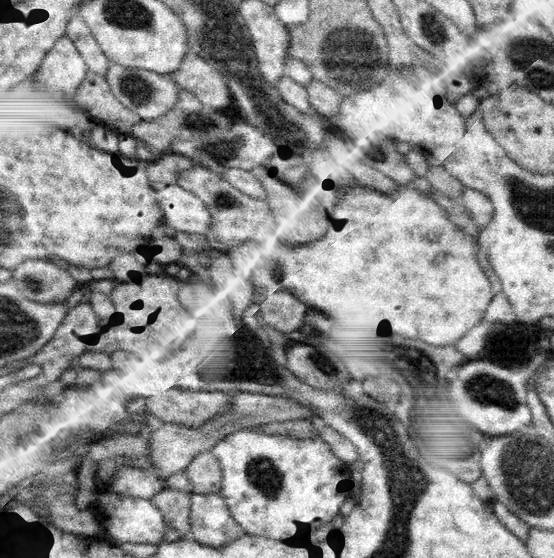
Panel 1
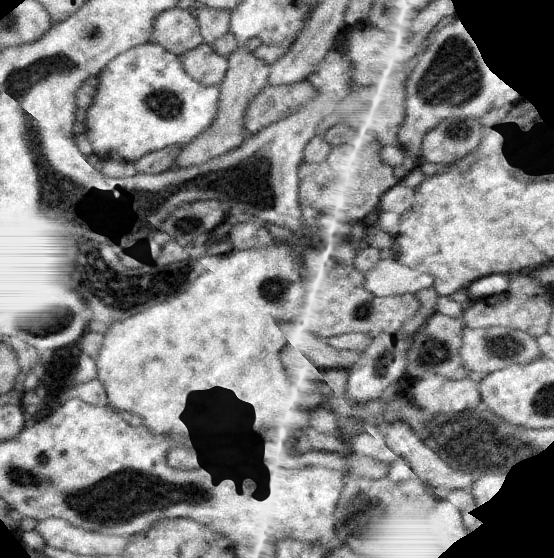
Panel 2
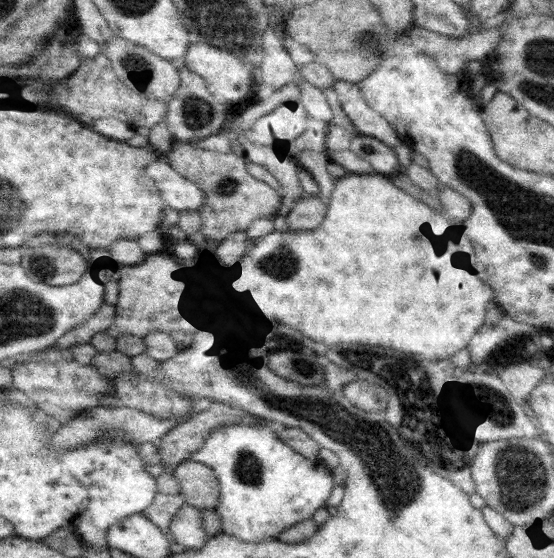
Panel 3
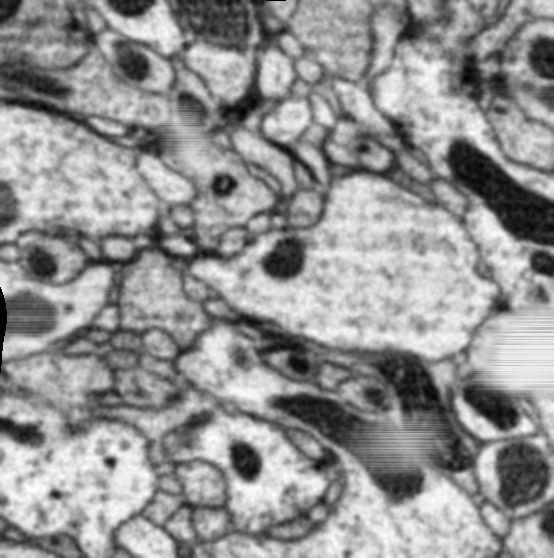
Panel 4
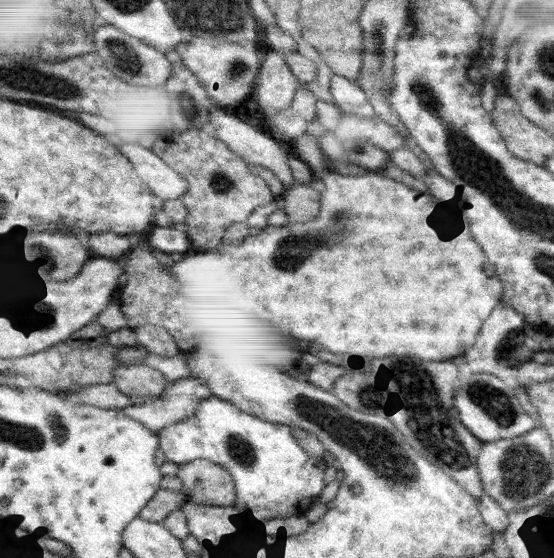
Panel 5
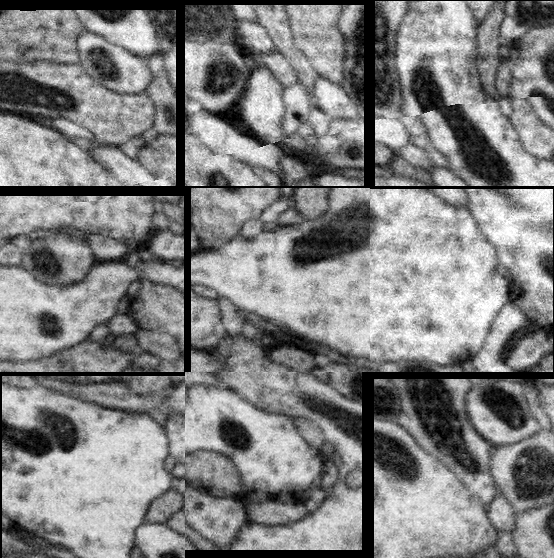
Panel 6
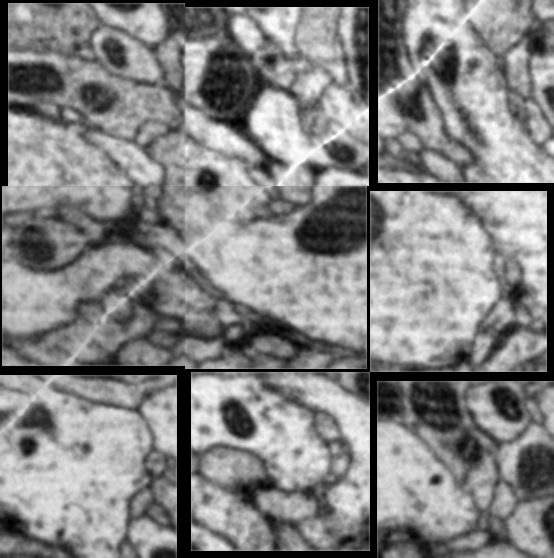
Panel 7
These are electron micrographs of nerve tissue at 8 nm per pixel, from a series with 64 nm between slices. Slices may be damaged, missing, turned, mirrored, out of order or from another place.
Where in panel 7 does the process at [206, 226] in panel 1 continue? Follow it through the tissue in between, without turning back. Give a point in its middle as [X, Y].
[144, 173]

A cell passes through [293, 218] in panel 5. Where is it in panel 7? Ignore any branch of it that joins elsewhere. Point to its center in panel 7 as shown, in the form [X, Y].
[296, 188]

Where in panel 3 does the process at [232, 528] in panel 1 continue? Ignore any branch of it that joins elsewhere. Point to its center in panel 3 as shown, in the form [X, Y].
[186, 528]

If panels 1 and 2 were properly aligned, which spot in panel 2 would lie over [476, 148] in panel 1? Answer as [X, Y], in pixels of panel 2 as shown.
[213, 500]

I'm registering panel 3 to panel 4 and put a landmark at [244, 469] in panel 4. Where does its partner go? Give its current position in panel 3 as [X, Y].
[244, 469]

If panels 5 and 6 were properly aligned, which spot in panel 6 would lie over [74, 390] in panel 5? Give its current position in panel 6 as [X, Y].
[82, 392]

